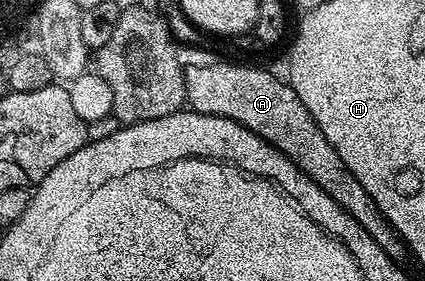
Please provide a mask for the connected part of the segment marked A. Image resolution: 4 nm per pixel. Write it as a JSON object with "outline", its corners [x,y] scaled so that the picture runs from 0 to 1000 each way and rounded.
{"outline":[[[424,160],[416,174],[416,203],[421,206],[426,246],[433,253],[433,313],[438,367],[442,381],[468,402],[494,402],[499,413],[539,416],[548,431],[562,434],[565,445],[581,459],[591,459],[605,484],[619,491],[633,512],[678,555],[708,612],[722,619],[762,683],[772,687],[798,733],[816,747],[838,786],[847,790],[873,847],[882,847],[885,872],[899,897],[906,897],[915,918],[934,936],[951,936],[953,918],[960,922],[962,893],[944,840],[918,804],[915,783],[885,733],[880,708],[873,705],[864,676],[854,669],[854,655],[835,637],[807,577],[807,562],[798,559],[788,527],[769,505],[767,480],[760,477],[732,416],[732,399],[722,391],[706,359],[704,342],[694,331],[678,288],[656,281],[640,260],[635,246],[600,242],[595,235],[576,235],[572,228],[548,228],[525,214],[504,214],[506,199],[496,185],[482,185],[464,171],[440,171]]]}

